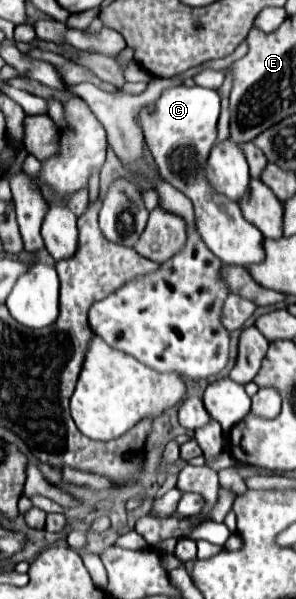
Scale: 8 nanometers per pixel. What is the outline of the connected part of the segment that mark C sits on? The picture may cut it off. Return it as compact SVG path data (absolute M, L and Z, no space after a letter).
M173 86L163 90L155 104L141 108L139 126L143 128L145 144L161 172L161 178L173 188L181 190L193 202L197 232L201 234L207 248L225 264L257 264L265 256L261 244L263 234L243 218L237 202L227 200L227 196L219 196L219 192L207 184L205 164L211 148L215 146L217 118L219 96L215 90L201 86Z

